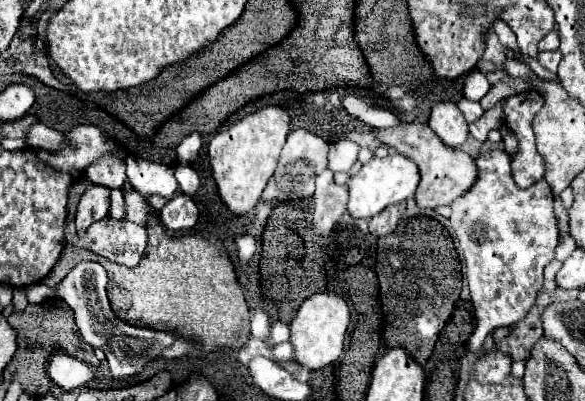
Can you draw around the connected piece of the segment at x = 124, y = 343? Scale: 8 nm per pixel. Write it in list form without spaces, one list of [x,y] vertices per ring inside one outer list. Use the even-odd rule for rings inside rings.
[[[99,262],[77,264],[67,274],[67,278],[61,281],[56,291],[52,291],[43,282],[37,283],[38,288],[36,283],[26,287],[29,304],[38,304],[50,297],[67,302],[75,312],[75,322],[77,322],[77,328],[79,328],[83,340],[87,344],[91,344],[93,348],[101,348],[105,352],[109,370],[115,378],[137,374],[149,360],[155,360],[161,354],[161,350],[165,350],[179,338],[177,332],[171,332],[171,330],[163,332],[163,330],[153,330],[153,328],[139,328],[139,326],[131,326],[123,320],[119,320],[109,306],[109,300],[105,294],[107,276],[105,276],[105,268]],[[71,280],[73,280],[73,284],[71,284]],[[40,293],[52,293],[52,295],[40,295]]]

